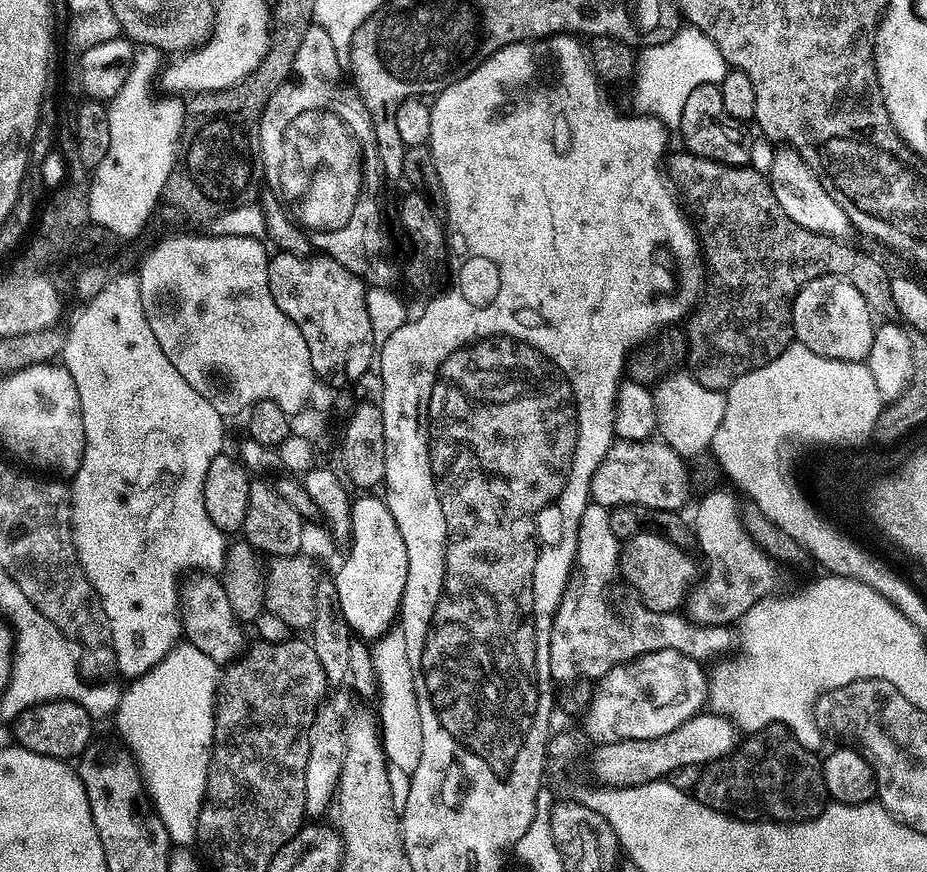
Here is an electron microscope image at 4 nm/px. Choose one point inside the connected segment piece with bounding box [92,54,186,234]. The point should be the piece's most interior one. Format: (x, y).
(144, 133)

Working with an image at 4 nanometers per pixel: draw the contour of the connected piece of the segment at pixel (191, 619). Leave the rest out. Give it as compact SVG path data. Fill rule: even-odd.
M208 574L195 577L194 584L185 583L181 589L181 629L187 643L201 650L218 666L239 659L247 649L248 641L226 597L223 583Z

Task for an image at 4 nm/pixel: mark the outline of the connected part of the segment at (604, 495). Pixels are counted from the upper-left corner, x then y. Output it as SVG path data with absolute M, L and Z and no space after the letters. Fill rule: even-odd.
M659 438L646 440L617 439L602 460L592 479L591 503L615 510L630 504L650 508L653 513L681 511L692 492L685 457L679 456Z

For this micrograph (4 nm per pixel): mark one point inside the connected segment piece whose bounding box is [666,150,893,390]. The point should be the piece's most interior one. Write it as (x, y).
(757, 258)

